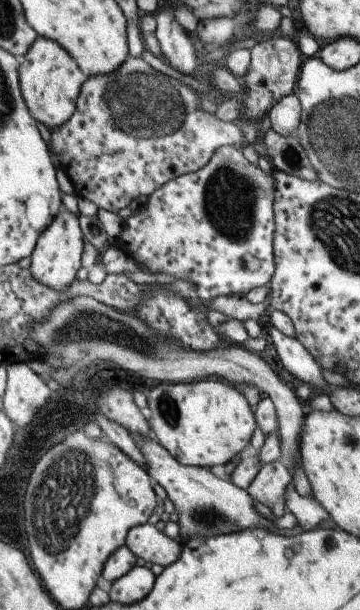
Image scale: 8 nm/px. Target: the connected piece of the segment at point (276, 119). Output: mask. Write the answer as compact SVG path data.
M292 92L284 95L265 115L269 118L270 128L273 128L275 133L282 136L293 135L300 122L300 103L297 96Z

